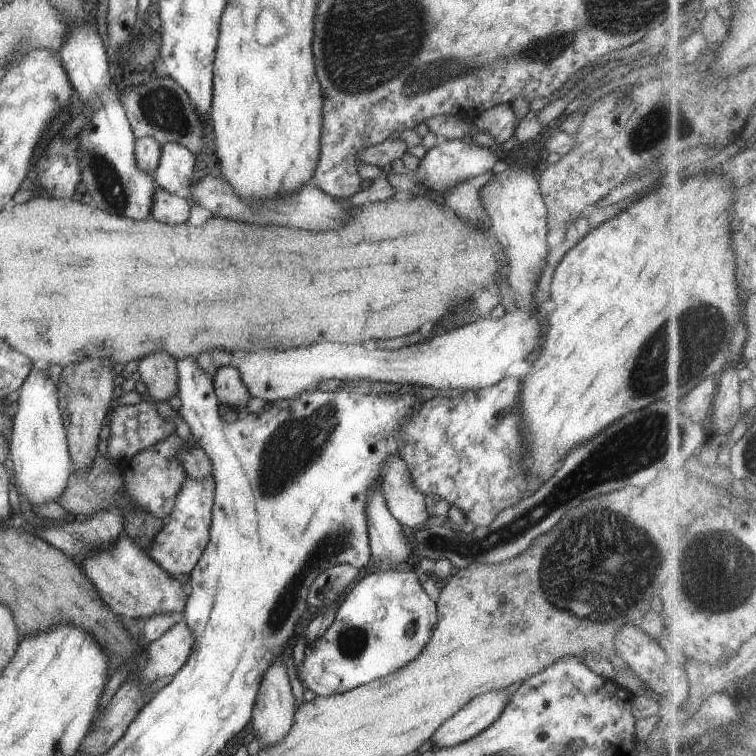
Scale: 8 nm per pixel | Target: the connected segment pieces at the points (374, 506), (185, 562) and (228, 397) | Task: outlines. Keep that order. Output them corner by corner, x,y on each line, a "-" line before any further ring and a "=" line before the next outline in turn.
381,486
370,488
366,518
375,567
380,571
398,570
397,567
408,562
412,546
404,534
404,526
388,510
=
210,473
204,480
188,478
184,480
176,502
174,510
165,519
165,525
162,530
155,536
152,546
142,548
162,570
174,576
181,574
189,575
200,560
206,545
209,541
209,528
212,522
212,506
214,504
214,476
=
230,365
218,368
218,372
213,374
213,385
218,403
224,403
237,410
240,416
246,414
246,402
251,396
246,384
240,379
237,368
230,367

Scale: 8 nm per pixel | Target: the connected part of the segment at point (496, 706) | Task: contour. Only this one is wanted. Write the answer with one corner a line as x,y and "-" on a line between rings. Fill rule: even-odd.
513,688
486,692
471,700
434,732
432,749
443,749
462,744
484,732
510,702

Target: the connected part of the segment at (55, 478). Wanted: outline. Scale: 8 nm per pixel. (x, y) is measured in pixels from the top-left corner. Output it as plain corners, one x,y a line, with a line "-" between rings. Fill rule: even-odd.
31,367
12,413
12,436
8,446
15,478
12,485
19,498
29,502
32,508
57,502
60,494
68,488
68,478
73,471
63,410
58,407
59,397
59,388
52,382
52,378
46,376
44,370

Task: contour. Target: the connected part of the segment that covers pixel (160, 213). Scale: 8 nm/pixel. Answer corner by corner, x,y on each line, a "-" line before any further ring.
157,187
152,199
150,214
154,220
164,224
182,224
190,216
190,202
188,199

